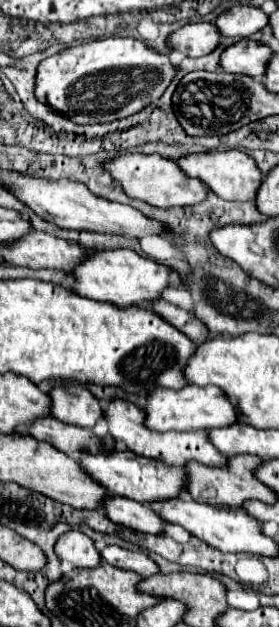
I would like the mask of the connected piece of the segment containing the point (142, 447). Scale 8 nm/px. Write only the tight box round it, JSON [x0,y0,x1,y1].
[105,401,227,467]

